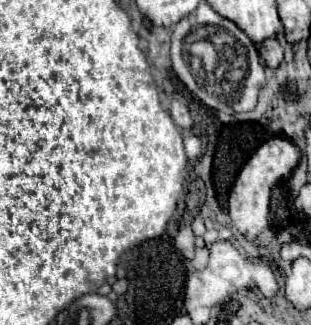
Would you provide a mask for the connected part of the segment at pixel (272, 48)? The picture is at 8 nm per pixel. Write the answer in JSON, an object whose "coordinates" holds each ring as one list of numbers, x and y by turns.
{"coordinates":[[268,39,266,43,260,45,260,55,264,57,268,67,278,67,282,63,282,59,284,59,282,53,284,53,284,49,280,47,280,43,276,39]]}

